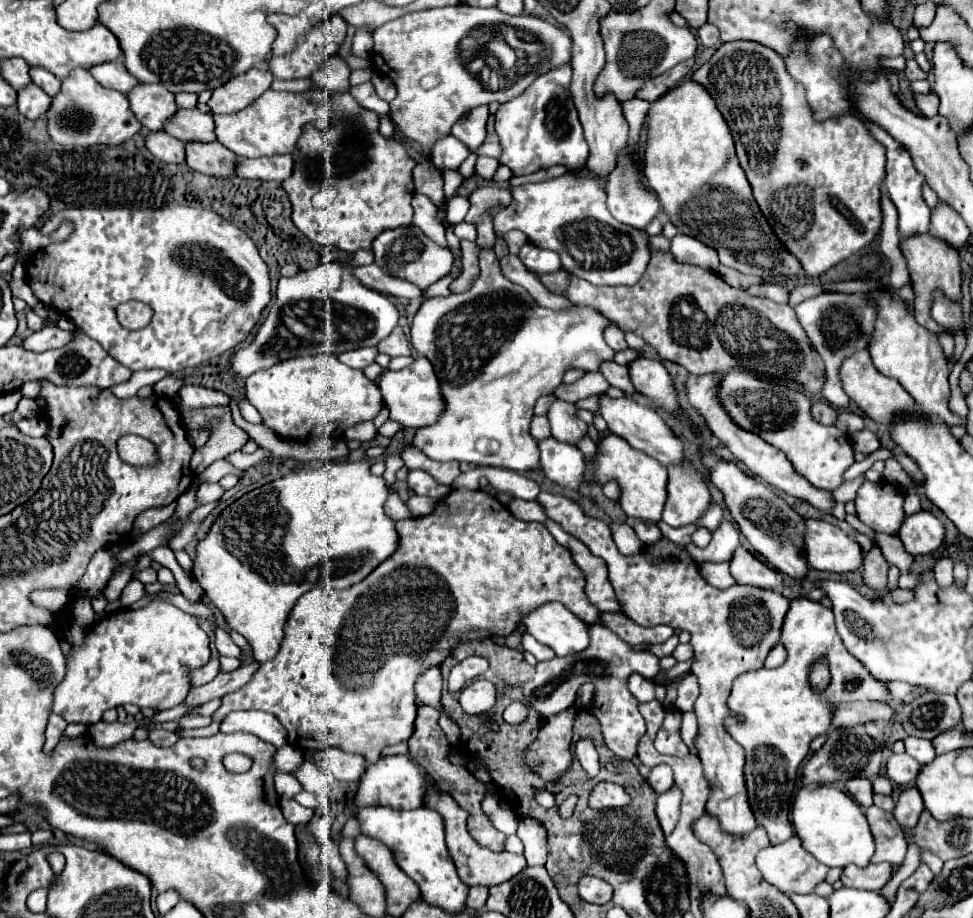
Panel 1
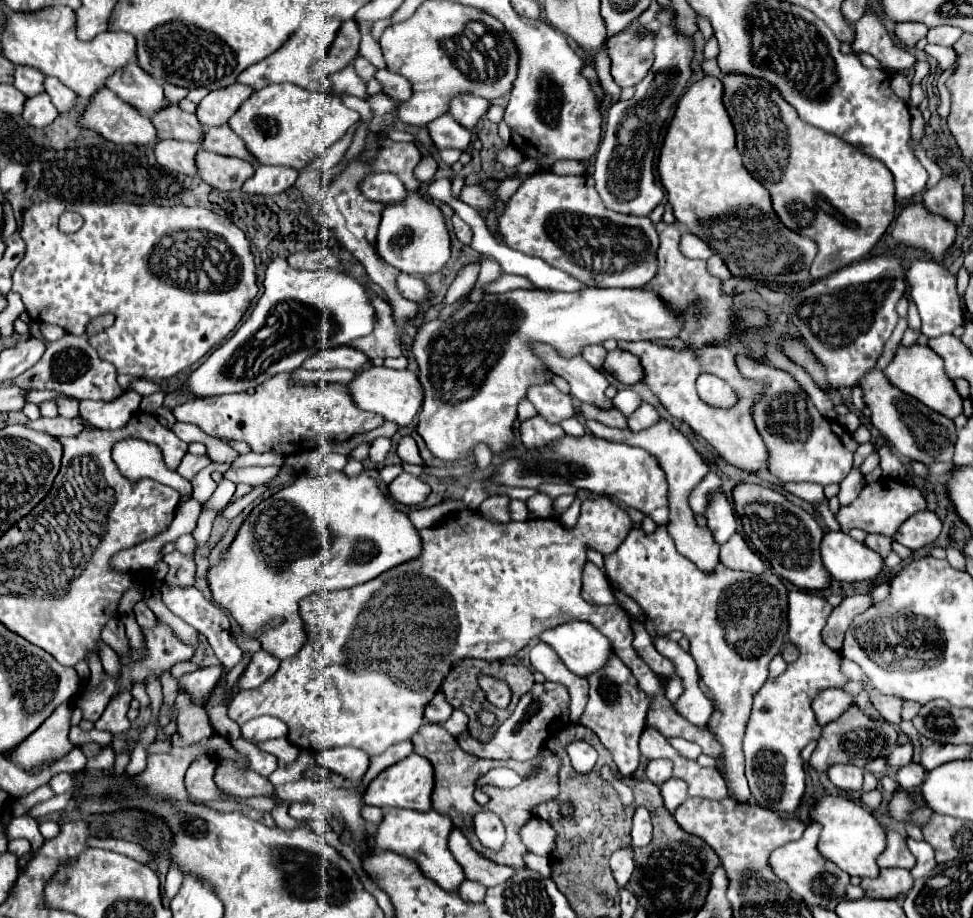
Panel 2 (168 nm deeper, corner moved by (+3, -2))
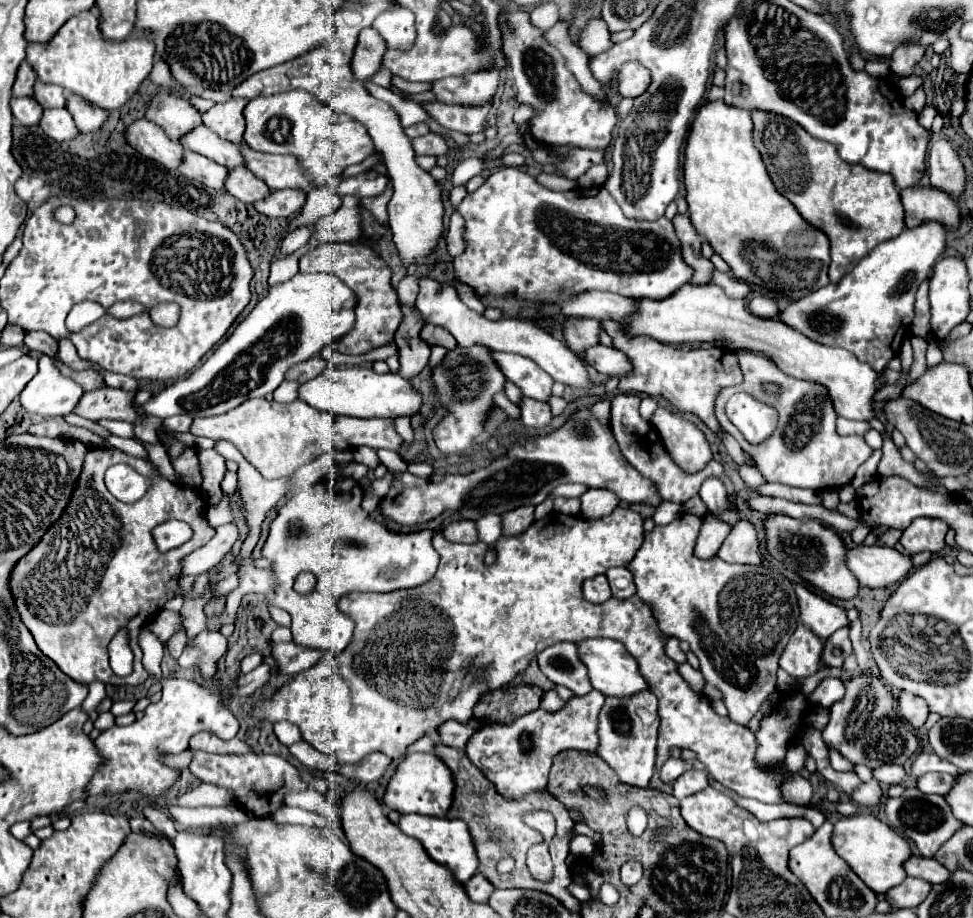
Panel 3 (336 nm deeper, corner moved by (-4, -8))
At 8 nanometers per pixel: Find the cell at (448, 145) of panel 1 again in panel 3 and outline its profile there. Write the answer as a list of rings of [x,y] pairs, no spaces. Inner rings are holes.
[[[422,102],[422,108],[446,130],[462,132],[466,136],[482,132],[486,116],[490,112],[488,106],[444,106],[440,102]]]

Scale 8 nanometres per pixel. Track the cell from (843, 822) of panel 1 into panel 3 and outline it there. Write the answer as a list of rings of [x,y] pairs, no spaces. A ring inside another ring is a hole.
[[[852,814],[852,816],[842,816],[834,824],[834,834],[832,834],[832,846],[836,854],[846,860],[846,864],[860,876],[860,880],[872,888],[876,894],[884,894],[892,886],[898,886],[906,878],[906,872],[902,870],[904,860],[910,858],[910,844],[896,834],[888,824],[880,822],[872,814]]]

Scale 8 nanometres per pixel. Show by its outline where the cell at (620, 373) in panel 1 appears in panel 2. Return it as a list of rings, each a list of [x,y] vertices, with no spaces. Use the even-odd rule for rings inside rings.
[[[591,344],[591,346],[585,346],[585,348],[581,350],[581,356],[583,356],[591,366],[595,366],[597,370],[603,370],[605,354],[607,354],[607,350],[605,350],[601,344]]]

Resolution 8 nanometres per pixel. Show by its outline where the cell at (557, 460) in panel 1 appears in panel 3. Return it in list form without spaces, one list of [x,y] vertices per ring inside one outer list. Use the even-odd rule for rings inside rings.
[[[524,398],[520,404],[520,410],[522,410],[522,424],[526,428],[542,430],[552,422],[552,412],[546,402],[536,402],[536,400]]]

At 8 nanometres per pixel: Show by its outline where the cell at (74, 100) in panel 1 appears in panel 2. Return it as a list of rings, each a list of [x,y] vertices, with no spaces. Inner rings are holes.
[[[103,88],[103,92],[97,92],[93,96],[91,106],[81,116],[81,124],[95,130],[95,132],[99,132],[105,140],[109,140],[113,144],[147,146],[147,144],[153,144],[153,142],[159,140],[153,122],[147,116],[143,116],[139,110],[131,108],[127,102],[119,100],[119,96],[115,96],[115,92],[111,92],[109,88]]]

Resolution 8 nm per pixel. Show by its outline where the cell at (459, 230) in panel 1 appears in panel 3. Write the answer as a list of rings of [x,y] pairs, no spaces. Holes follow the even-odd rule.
[[[454,212],[450,218],[450,228],[448,228],[448,252],[450,256],[460,256],[466,250],[466,240],[464,240],[464,218]]]

